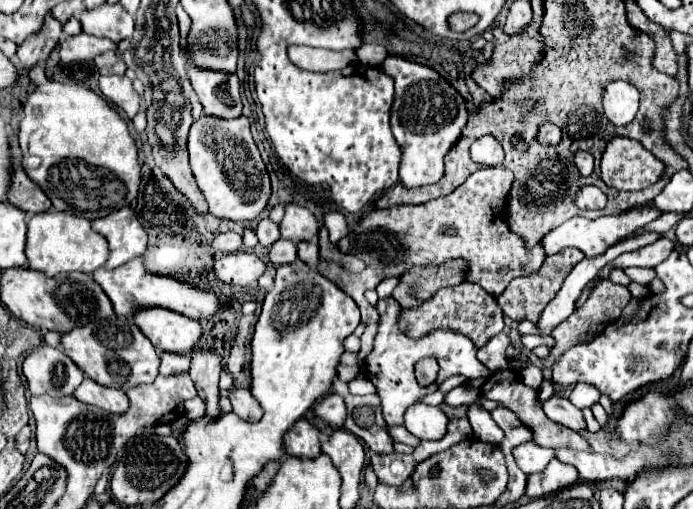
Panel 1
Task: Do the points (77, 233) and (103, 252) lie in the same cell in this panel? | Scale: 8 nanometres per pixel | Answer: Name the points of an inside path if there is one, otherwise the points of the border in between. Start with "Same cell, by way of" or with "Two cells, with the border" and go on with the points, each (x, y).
Same cell, by way of (90, 243)

